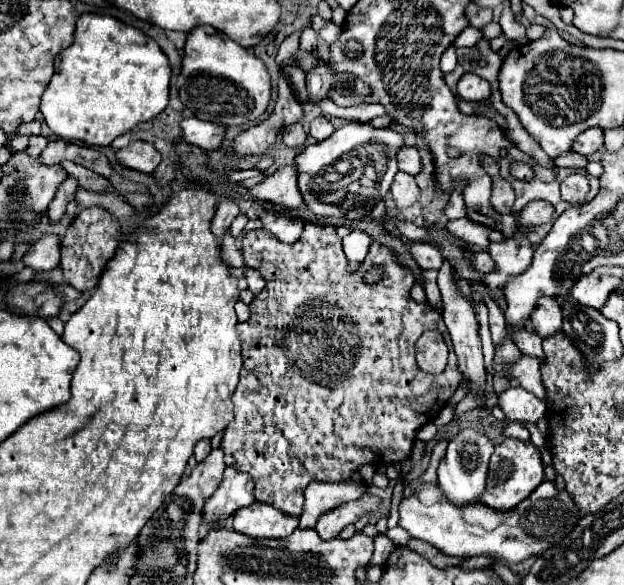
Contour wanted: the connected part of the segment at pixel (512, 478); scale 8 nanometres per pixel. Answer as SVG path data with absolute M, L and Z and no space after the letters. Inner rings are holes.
M504 439L502 443L494 445L494 453L490 457L490 471L486 481L486 493L484 493L484 505L492 505L492 509L512 509L512 505L518 505L544 481L544 463L540 449L532 441L520 441L520 439Z

